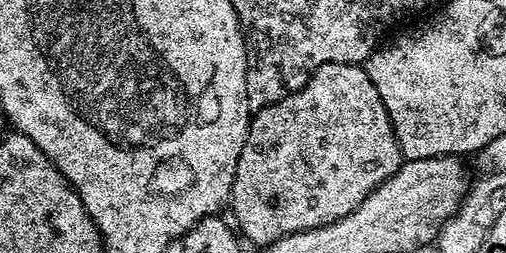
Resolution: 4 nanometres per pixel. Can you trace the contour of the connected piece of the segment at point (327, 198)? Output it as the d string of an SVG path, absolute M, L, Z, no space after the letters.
M326 63L284 102L284 236L326 227L354 211L386 179L400 170L402 158L390 115L370 83L363 64Z

